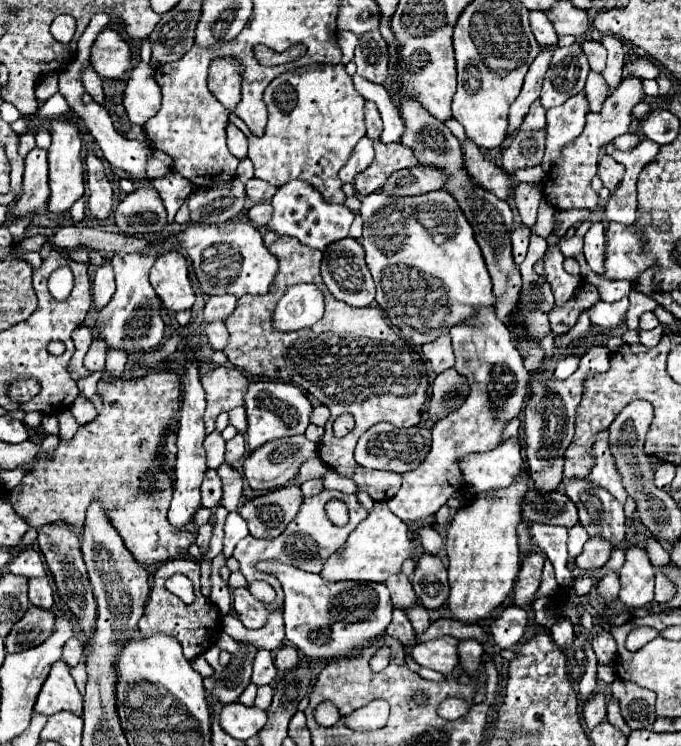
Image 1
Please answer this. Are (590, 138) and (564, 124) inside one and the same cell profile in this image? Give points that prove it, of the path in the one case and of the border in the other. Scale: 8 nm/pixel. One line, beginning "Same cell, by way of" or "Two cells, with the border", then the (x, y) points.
Two cells, with the border (547, 174), (550, 168), (555, 165), (556, 160), (559, 160), (563, 149), (583, 132), (587, 113), (590, 112)

